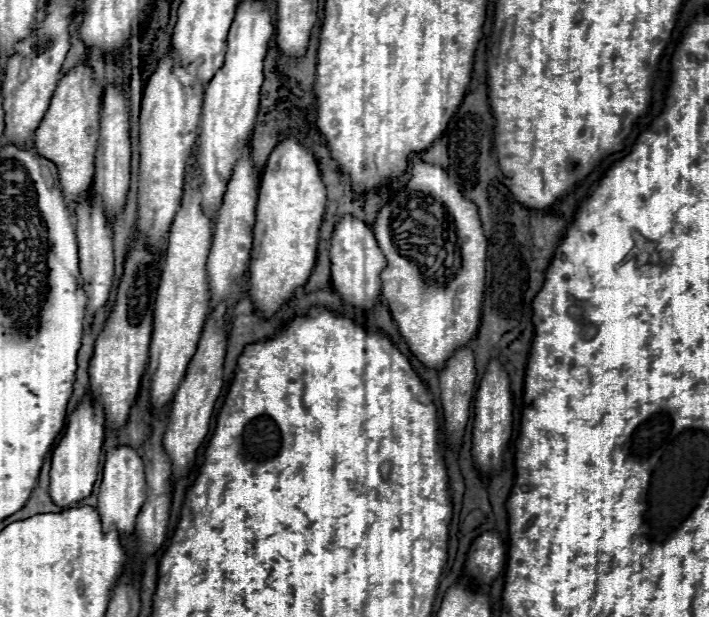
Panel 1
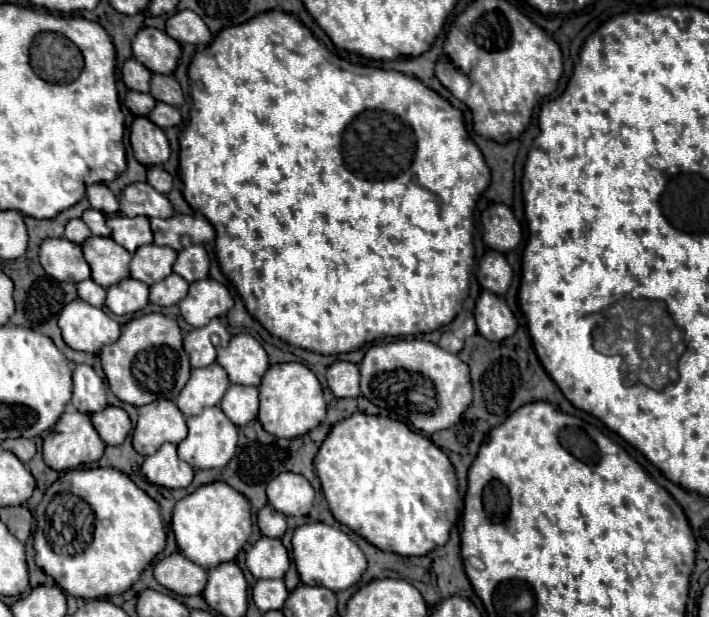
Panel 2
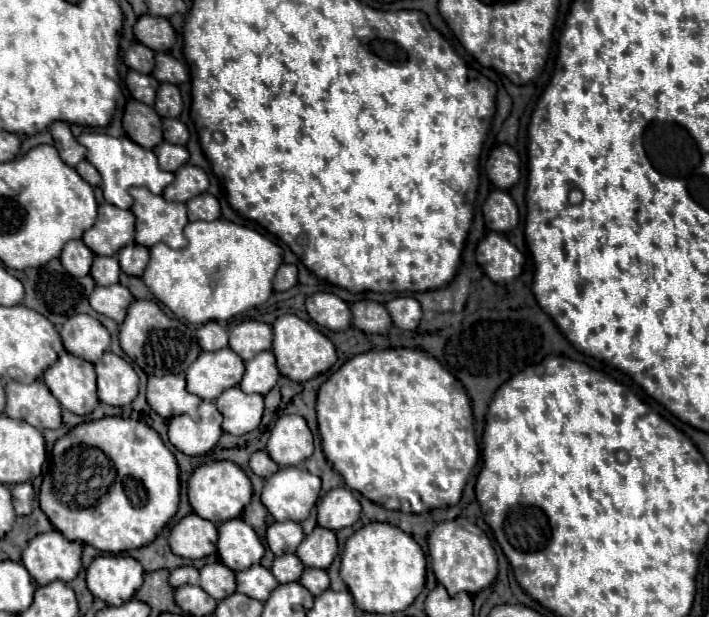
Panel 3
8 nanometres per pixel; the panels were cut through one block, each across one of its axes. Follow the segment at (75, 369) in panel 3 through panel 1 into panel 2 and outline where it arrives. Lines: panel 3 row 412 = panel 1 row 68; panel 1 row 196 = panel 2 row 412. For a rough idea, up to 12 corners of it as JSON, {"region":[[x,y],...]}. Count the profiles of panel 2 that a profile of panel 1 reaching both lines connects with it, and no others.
{"region":[[68,410],[44,438],[44,462],[74,470],[106,444],[88,414]]}

